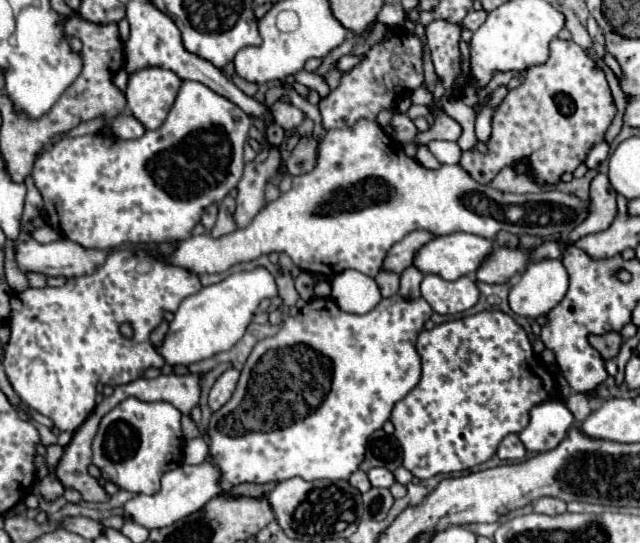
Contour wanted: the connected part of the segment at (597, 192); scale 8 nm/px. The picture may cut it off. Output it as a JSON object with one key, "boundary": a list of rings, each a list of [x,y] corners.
{"boundary":[[[597,173],[597,177],[591,181],[591,217],[587,217],[587,221],[583,221],[575,233],[569,233],[569,241],[607,229],[617,213],[615,197],[617,195],[609,183],[609,177]]]}

